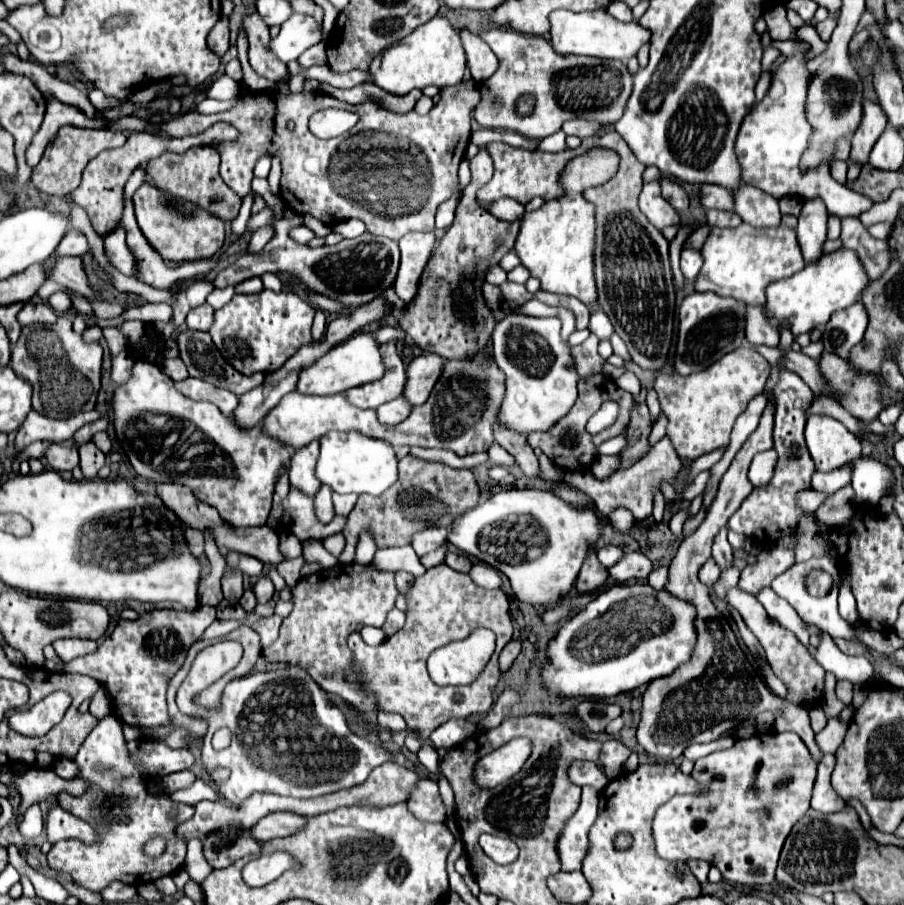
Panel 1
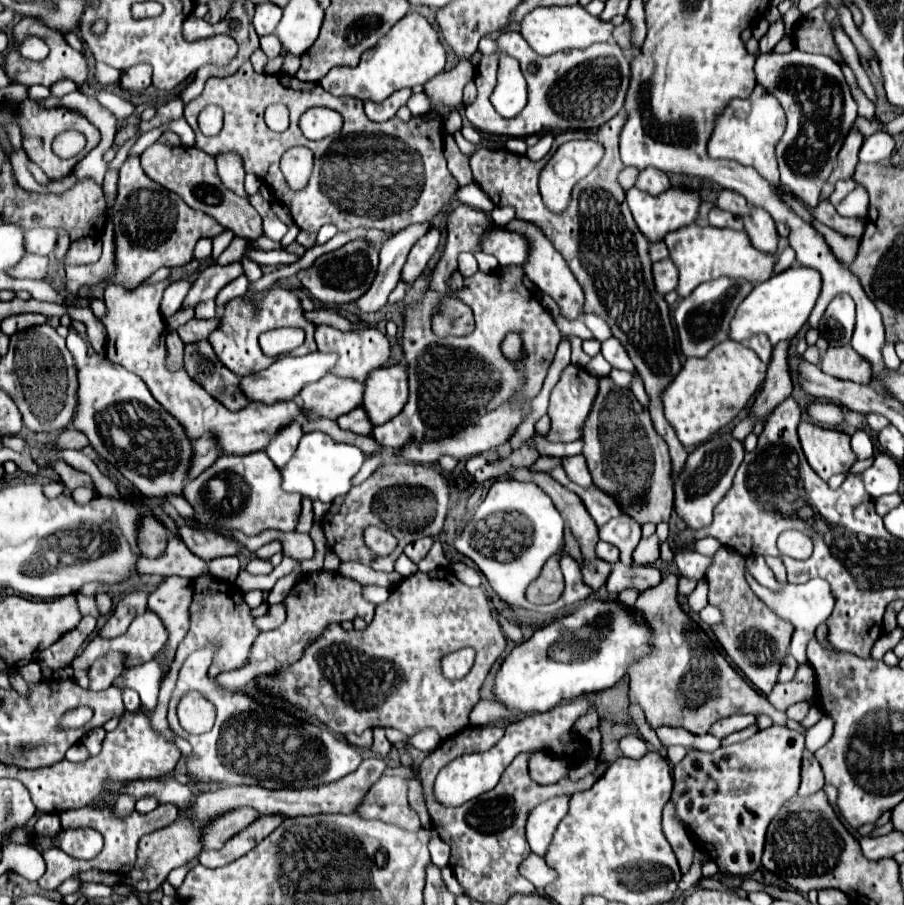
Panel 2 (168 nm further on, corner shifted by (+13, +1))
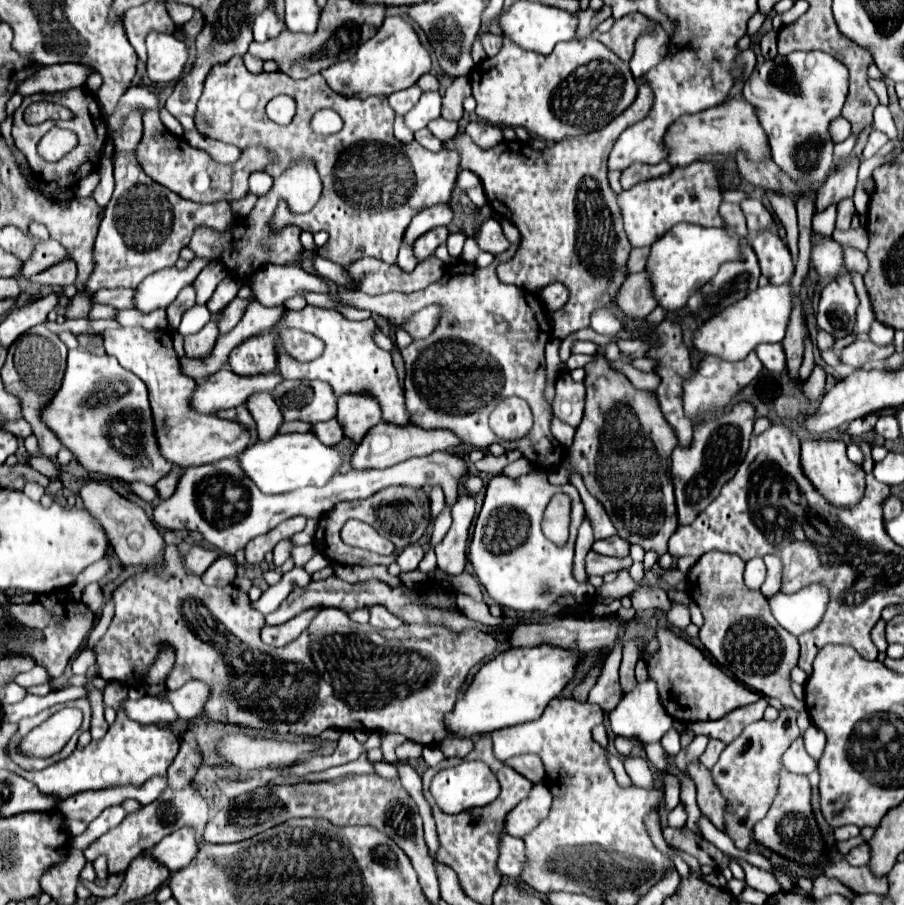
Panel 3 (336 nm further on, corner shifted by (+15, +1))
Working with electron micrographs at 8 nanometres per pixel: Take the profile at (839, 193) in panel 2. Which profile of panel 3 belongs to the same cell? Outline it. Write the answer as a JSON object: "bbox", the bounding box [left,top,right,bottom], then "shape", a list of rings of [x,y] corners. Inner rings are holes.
{"bbox":[812,206,836,236],"shape":[[[828,206],[824,212],[820,212],[812,218],[812,228],[816,228],[816,232],[820,232],[820,236],[832,236],[834,220],[836,220],[836,208]]]}

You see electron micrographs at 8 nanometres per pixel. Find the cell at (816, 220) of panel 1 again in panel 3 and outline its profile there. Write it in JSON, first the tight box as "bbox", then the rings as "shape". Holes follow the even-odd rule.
{"bbox":[744,50,848,184],"shape":[[[810,50],[810,52],[792,52],[788,56],[776,56],[774,60],[764,60],[756,64],[752,76],[744,84],[744,98],[756,108],[756,116],[770,138],[770,148],[776,164],[800,184],[822,182],[832,168],[832,150],[834,144],[828,134],[828,124],[832,118],[840,116],[840,110],[848,94],[848,68],[838,62],[832,54]]]}

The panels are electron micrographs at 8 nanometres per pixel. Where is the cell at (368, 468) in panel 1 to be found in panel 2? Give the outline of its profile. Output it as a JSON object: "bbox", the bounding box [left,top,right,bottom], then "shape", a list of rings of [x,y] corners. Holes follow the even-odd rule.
{"bbox":[282,432,364,502],"shape":[[[308,432],[302,436],[298,450],[282,470],[282,488],[286,492],[308,496],[310,500],[332,502],[336,496],[346,496],[346,492],[350,492],[352,478],[358,474],[362,464],[364,454],[360,448],[346,442],[336,442],[324,432]]]}

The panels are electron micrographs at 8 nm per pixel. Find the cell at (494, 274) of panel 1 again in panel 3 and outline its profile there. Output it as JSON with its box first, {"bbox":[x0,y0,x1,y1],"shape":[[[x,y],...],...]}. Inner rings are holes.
{"bbox":[446,232,466,258],"shape":[[[454,232],[454,234],[450,234],[450,236],[448,236],[446,244],[448,244],[448,252],[450,252],[450,256],[458,258],[458,256],[462,254],[464,240],[466,240],[466,238],[464,238],[464,234],[462,234],[462,232]]]}

